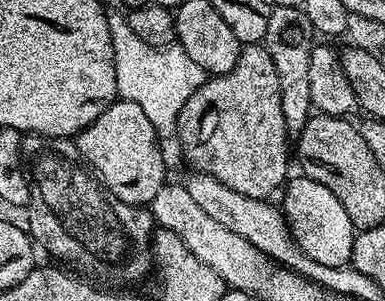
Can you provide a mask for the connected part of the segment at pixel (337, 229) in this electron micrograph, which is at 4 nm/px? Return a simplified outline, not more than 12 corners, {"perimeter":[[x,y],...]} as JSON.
{"perimeter":[[304,174],[279,207],[319,266],[348,265],[355,229],[339,198]]}

